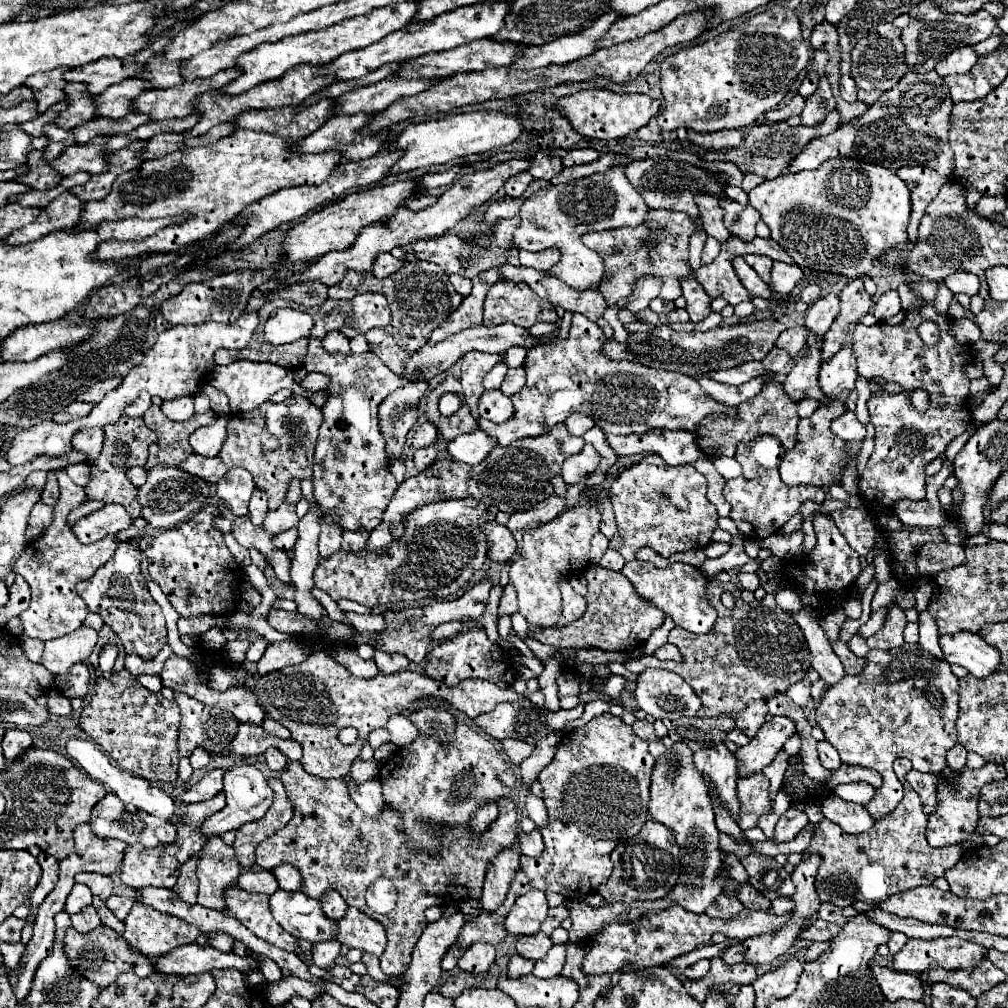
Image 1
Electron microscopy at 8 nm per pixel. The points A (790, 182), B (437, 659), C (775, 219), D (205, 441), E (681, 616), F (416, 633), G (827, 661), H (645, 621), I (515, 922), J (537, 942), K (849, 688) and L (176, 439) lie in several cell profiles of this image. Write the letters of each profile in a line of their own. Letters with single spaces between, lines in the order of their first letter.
A C
B
D
E
F
G
H
I
J
K
L

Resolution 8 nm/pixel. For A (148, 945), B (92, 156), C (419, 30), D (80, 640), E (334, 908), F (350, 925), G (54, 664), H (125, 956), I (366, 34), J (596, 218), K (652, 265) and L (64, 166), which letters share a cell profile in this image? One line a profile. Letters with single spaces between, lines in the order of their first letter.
A
B L
C
D G
E
F
H
I
J
K

